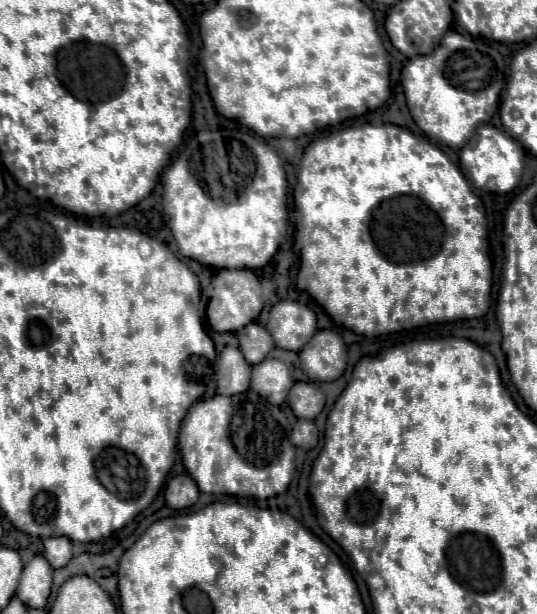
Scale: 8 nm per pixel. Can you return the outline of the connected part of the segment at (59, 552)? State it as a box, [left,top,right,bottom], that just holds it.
[44,537,72,569]

